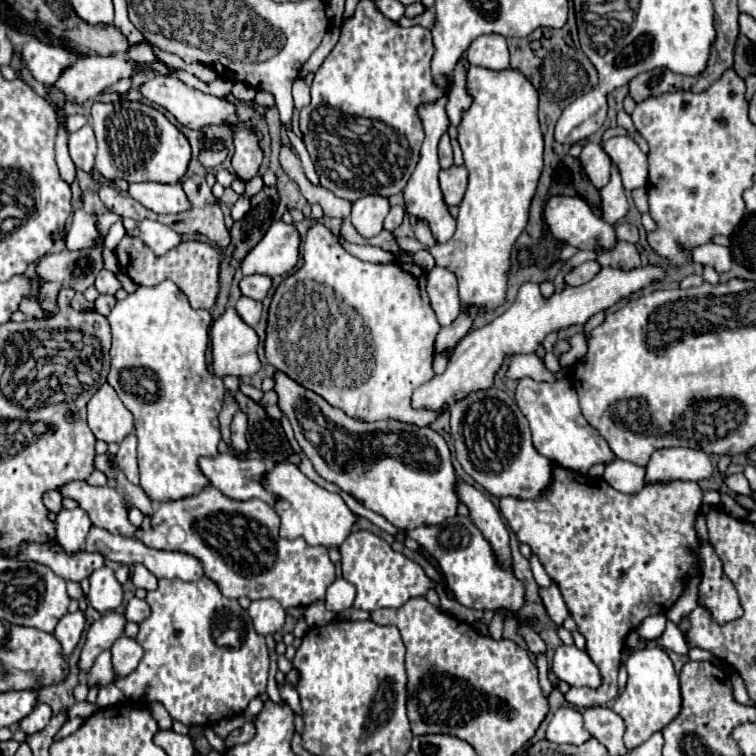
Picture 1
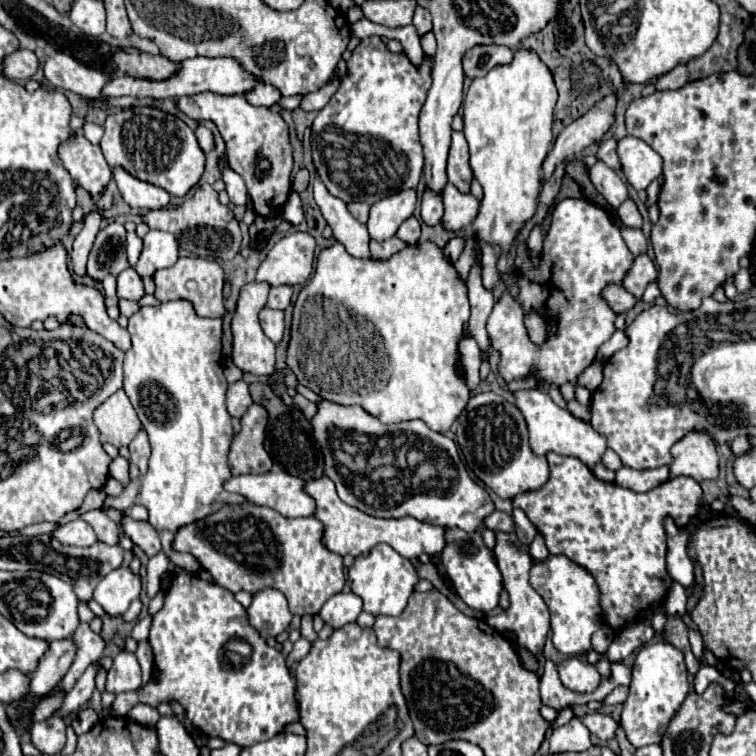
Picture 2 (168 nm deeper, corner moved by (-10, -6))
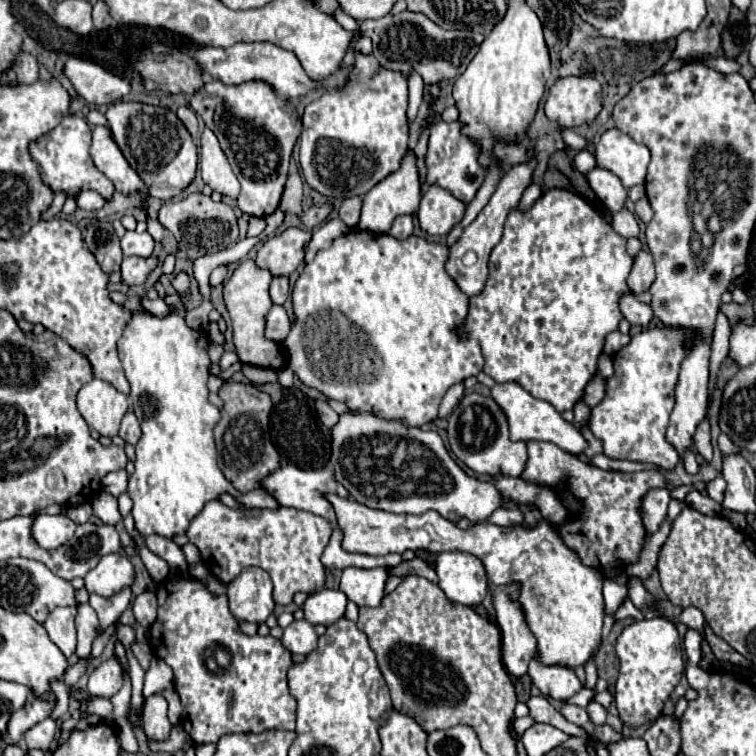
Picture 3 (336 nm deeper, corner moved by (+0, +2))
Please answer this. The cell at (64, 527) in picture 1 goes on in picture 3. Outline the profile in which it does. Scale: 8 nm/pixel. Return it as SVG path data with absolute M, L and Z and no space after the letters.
M39 515L33 521L31 535L41 549L55 551L73 537L75 527L77 525L65 515Z

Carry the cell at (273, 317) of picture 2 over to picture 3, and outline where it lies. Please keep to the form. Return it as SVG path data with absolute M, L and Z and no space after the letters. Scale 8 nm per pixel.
M273 305L273 307L269 309L265 337L273 339L273 341L277 341L277 343L283 343L285 337L289 335L289 331L291 331L291 321L289 321L287 311L285 311L281 305Z

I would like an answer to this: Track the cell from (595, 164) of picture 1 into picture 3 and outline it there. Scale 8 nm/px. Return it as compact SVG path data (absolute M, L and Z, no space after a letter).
M595 167L593 171L587 173L587 181L591 185L591 189L595 191L595 195L603 201L603 205L611 211L617 213L625 207L625 199L627 199L627 189L623 187L621 179L613 173L609 173L607 169Z

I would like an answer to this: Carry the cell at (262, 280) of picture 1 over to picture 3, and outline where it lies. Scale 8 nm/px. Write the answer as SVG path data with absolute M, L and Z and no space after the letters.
M273 277L271 281L271 299L277 305L283 305L289 293L289 279L287 277Z

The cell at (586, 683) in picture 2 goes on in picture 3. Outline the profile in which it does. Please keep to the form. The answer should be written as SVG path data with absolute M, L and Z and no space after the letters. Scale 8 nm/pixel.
M533 659L533 661L529 663L527 675L531 677L533 685L535 685L545 697L551 695L551 699L561 699L561 701L565 701L567 697L575 695L575 693L581 691L581 687L583 687L583 685L579 683L579 679L577 679L577 675L575 675L573 669L565 669L565 667L561 667L561 665L553 665L553 667L541 665L537 659Z

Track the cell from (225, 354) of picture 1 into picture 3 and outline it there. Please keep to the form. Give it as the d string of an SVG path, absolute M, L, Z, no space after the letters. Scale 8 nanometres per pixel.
M253 259L241 261L241 265L233 271L233 275L225 281L223 285L223 295L225 295L225 305L231 315L231 327L233 327L233 343L237 347L241 363L251 363L257 367L267 367L267 369L283 369L287 365L287 353L285 347L265 339L265 315L271 309L273 301L269 297L269 283L271 283L271 273L267 269L261 269L255 265Z

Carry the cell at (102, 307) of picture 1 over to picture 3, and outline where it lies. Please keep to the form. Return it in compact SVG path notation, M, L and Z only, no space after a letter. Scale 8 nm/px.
M143 299L141 303L143 303L143 307L145 307L147 311L151 311L155 317L167 317L167 315L169 315L169 307L167 307L165 301L161 301L161 299L155 299L155 301Z

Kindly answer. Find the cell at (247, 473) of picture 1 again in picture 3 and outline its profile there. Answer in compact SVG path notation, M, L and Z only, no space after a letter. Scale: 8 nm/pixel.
M283 465L279 467L275 473L271 473L265 481L263 481L263 489L273 493L273 497L283 505L283 507L295 507L301 511L309 511L315 515L321 515L323 519L327 519L331 525L335 525L337 517L335 517L335 509L333 505L327 501L327 495L339 495L339 497L349 497L347 489L335 481L333 469L297 469L293 465Z

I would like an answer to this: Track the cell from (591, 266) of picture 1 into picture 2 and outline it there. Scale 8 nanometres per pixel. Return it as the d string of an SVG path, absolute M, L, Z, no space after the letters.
M607 283L603 287L601 295L615 313L623 313L637 303L635 297L631 293L627 293L627 289L623 289L623 285L617 285L617 283Z

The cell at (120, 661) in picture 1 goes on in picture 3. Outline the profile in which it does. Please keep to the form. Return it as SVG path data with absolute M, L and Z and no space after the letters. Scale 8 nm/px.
M109 657L103 661L91 675L89 675L89 685L87 691L95 697L105 697L111 699L123 685L123 675L121 675L121 665Z

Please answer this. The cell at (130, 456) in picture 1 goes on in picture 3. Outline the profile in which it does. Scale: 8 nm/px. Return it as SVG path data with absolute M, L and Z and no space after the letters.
M133 411L125 413L125 417L123 417L123 421L121 421L119 437L123 437L123 439L125 439L127 443L131 443L131 445L135 445L135 443L139 441L139 437L141 437L141 427L139 427L139 421L137 421L137 417L135 417Z

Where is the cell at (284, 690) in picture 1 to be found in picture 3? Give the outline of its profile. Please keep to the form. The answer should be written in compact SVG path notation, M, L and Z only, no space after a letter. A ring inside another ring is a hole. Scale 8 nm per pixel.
M185 575L161 583L157 589L157 599L159 599L159 617L151 625L149 645L153 655L163 659L175 673L175 691L179 693L183 703L181 725L183 729L191 729L187 733L193 745L217 743L219 737L227 733L263 733L269 729L283 729L283 731L295 729L297 701L287 687L287 669L293 665L293 659L279 639L271 635L267 637L243 635L237 619L229 613L227 597L225 595L217 597L209 593L203 583ZM217 651L225 651L231 657L227 667L221 667L217 663L215 659Z

